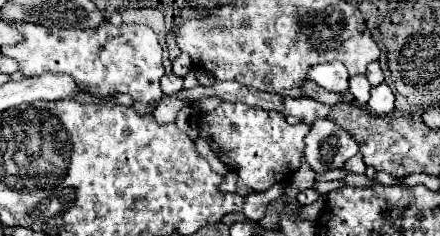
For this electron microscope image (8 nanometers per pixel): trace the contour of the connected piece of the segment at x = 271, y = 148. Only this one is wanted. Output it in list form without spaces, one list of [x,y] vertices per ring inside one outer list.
[[[226,101],[198,121],[198,135],[214,147],[222,163],[236,171],[238,185],[246,185],[258,193],[270,189],[274,183],[282,183],[300,169],[300,155],[308,129],[310,125],[306,123],[288,125],[284,115],[278,115],[276,111]]]

